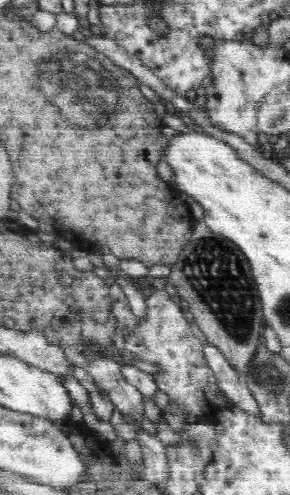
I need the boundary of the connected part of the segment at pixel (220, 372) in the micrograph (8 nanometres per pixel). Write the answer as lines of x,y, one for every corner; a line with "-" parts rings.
208,343
204,346
204,355
208,362
207,366
213,371
215,379
217,379
219,388
237,404
239,409
260,419
260,410
256,398
251,396
243,377
231,368
223,353

